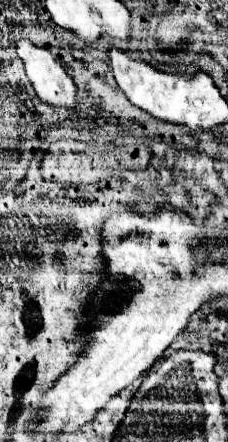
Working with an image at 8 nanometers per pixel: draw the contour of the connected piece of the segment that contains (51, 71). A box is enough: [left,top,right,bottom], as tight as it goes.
[17,41,77,111]

